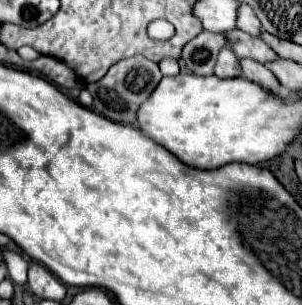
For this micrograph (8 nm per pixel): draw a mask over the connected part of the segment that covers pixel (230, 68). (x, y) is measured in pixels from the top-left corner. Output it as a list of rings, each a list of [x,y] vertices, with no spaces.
[[[228,45],[220,51],[218,59],[216,59],[216,67],[214,67],[214,75],[228,79],[228,77],[240,77],[242,71],[238,67],[238,59],[232,51],[228,51]]]

